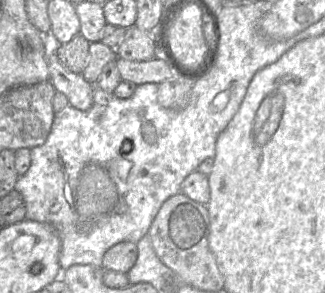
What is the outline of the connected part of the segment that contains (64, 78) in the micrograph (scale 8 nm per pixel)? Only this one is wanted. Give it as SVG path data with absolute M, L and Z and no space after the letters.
M47 39L45 59L49 70L49 81L54 89L63 93L72 107L81 111L89 110L94 104L94 85L87 82L82 74L72 73L62 66L50 39Z

